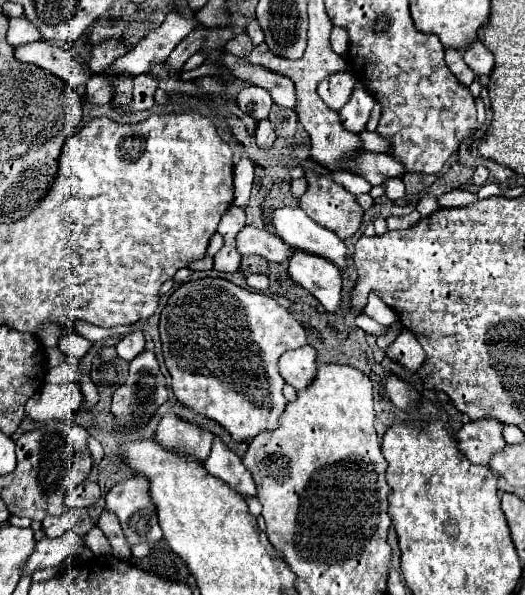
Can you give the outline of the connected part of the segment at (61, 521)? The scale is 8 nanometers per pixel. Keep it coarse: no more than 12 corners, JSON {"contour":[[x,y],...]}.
{"contour":[[74,510],[48,516],[42,522],[44,536],[58,538],[76,524]]}

